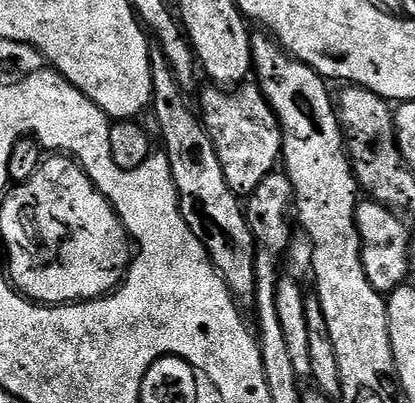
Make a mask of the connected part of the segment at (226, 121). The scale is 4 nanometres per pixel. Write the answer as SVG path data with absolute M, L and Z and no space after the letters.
M249 81L240 88L241 95L233 95L237 93L230 93L228 90L222 89L217 85L209 85L209 88L205 92L202 90L201 95L201 107L199 103L199 118L204 123L207 133L211 137L211 141L215 145L215 153L219 153L219 161L223 165L223 177L227 177L227 185L231 189L231 193L235 193L239 197L248 197L253 194L255 189L259 189L259 185L269 175L274 174L276 165L278 166L279 160L281 159L281 122L277 119L277 114L271 109L271 105L266 101L264 93L262 93L260 87L257 86L256 82Z

